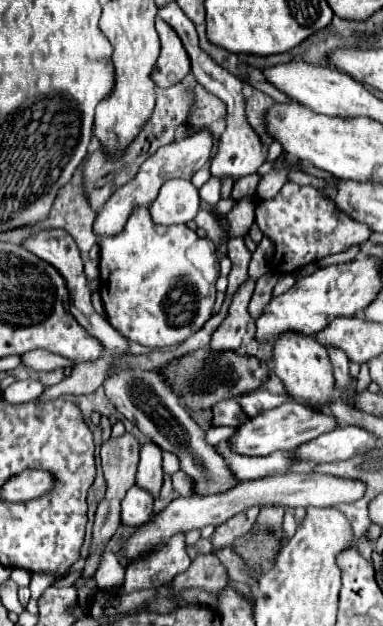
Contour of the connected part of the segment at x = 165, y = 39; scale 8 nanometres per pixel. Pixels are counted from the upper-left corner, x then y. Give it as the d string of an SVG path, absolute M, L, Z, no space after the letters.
M157 17L155 29L161 37L161 53L151 71L151 79L157 87L171 87L175 83L181 83L189 75L191 71L189 55L179 35L161 17Z

